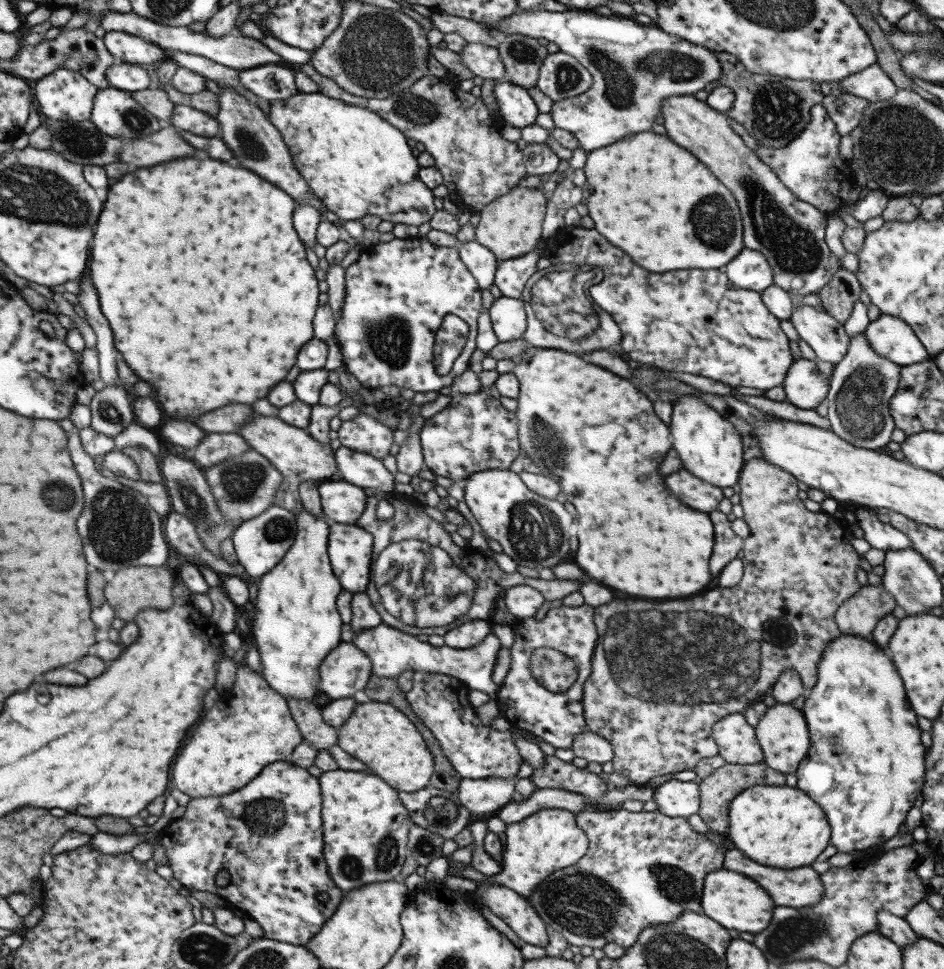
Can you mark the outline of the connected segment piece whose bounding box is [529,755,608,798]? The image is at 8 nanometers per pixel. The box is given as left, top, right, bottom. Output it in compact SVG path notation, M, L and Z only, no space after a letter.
M556 755L546 756L540 768L533 769L530 782L538 788L564 789L584 795L587 798L602 798L607 792L605 780L600 776L558 759Z

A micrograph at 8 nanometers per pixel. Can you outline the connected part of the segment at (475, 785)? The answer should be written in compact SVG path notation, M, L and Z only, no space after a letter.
M517 777L461 779L457 792L460 804L472 814L497 813L513 800L517 779Z

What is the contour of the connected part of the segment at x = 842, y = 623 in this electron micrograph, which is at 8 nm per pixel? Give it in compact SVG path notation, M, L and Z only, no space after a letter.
M861 586L835 613L841 635L869 638L878 621L896 609L896 602L883 586Z

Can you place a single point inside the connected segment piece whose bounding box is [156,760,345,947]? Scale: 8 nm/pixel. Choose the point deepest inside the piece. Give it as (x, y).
(276, 883)

